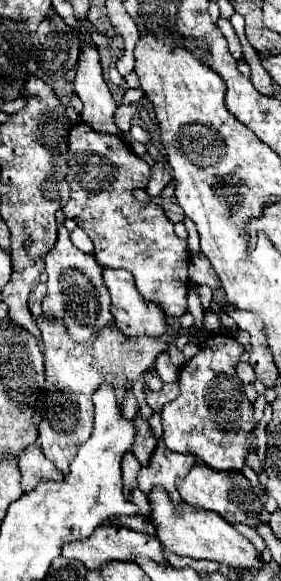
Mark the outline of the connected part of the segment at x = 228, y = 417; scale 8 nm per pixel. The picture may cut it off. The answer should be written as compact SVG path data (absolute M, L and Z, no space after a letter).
M217 334L207 338L201 344L199 354L181 368L181 392L161 410L163 440L169 450L195 454L203 464L215 470L233 472L239 472L245 466L245 458L249 452L257 452L257 446L251 446L247 440L247 434L257 426L253 404L245 396L243 382L235 372L243 350L243 344L239 344L235 338Z

